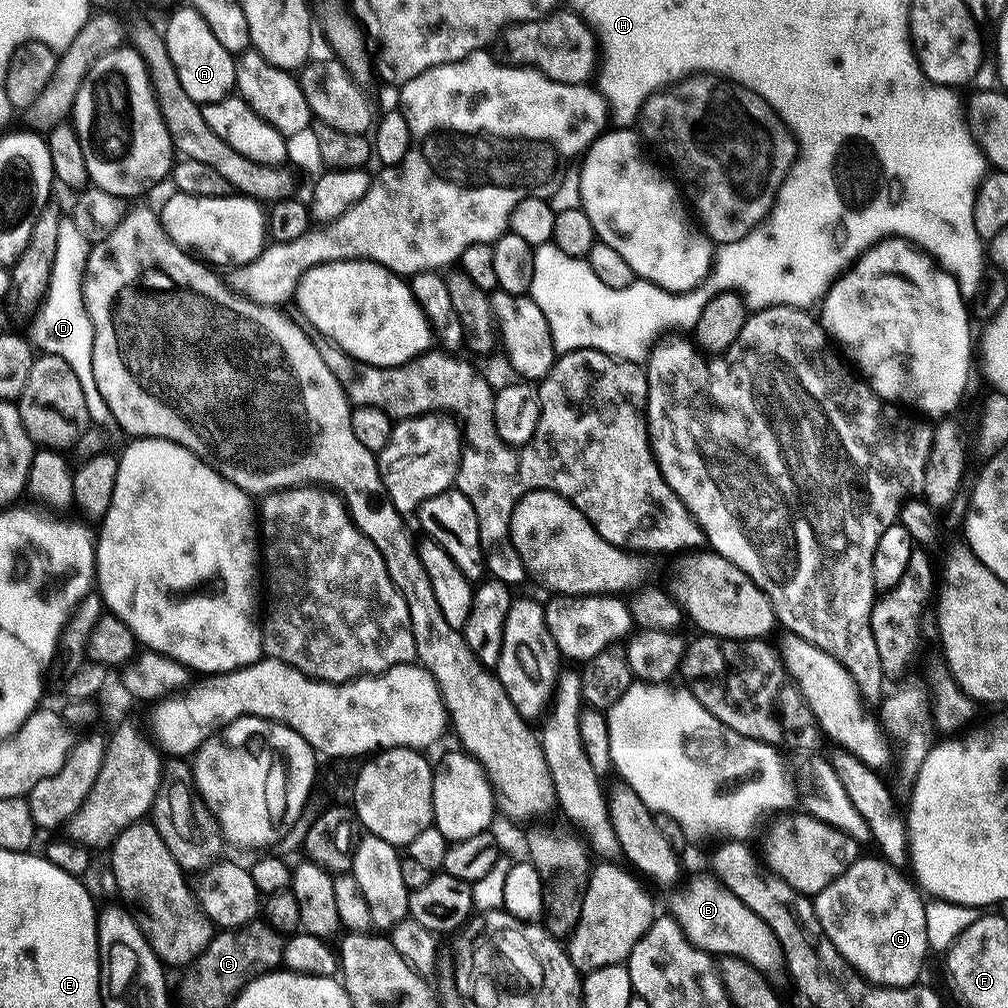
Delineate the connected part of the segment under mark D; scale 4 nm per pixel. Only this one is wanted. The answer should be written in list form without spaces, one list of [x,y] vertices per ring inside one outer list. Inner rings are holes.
[[[64,218],[58,226],[58,254],[54,254],[48,293],[34,320],[36,323],[34,344],[41,353],[62,358],[62,362],[70,365],[70,370],[74,370],[78,383],[82,385],[82,394],[86,394],[89,421],[95,427],[101,428],[104,433],[112,434],[117,431],[116,419],[110,406],[106,406],[106,398],[102,398],[102,394],[98,391],[98,382],[94,378],[94,330],[90,314],[84,305],[84,271],[88,261],[90,240],[84,237],[85,229],[77,224]]]

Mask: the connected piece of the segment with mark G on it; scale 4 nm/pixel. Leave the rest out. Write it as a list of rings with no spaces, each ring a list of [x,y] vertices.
[[[873,856],[857,858],[814,898],[818,922],[842,958],[868,983],[881,988],[910,988],[919,981],[916,979],[928,956],[926,900],[901,869]]]

